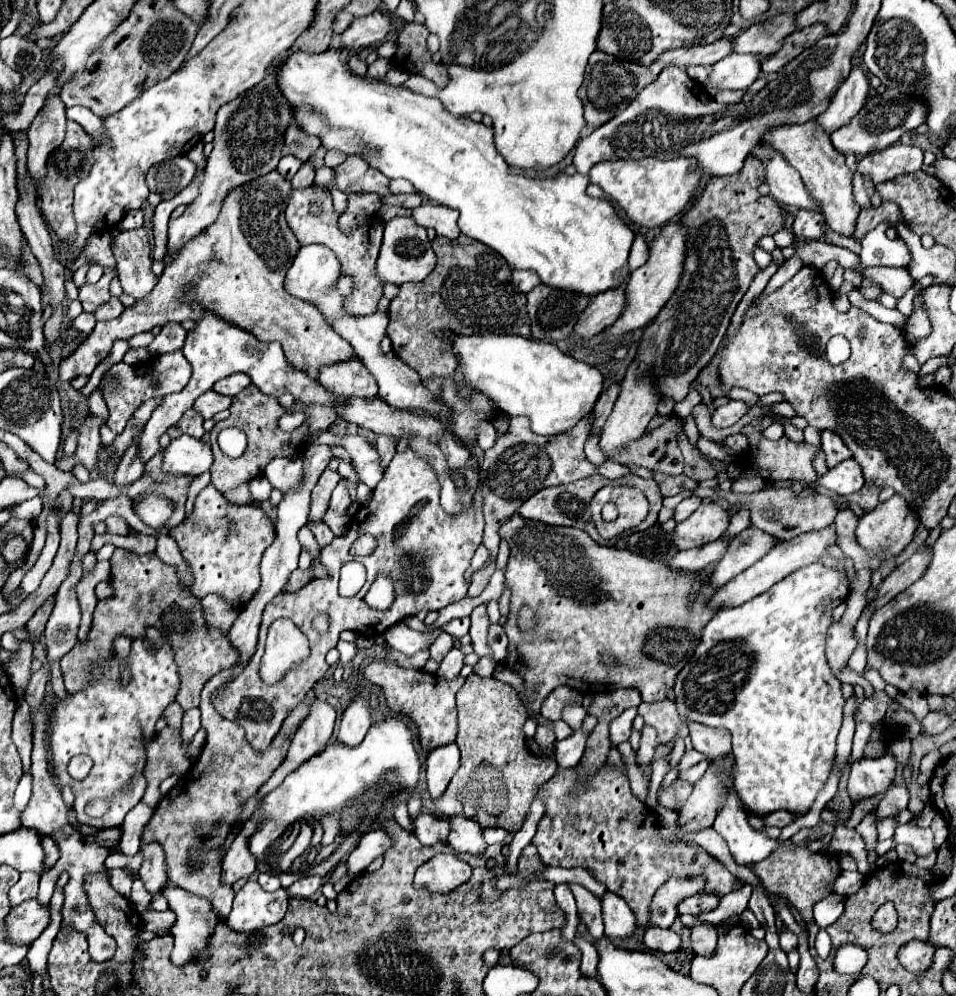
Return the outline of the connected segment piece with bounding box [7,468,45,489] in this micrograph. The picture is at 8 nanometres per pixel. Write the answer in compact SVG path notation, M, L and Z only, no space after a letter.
M29 468L26 472L23 472L22 474L11 475L7 473L7 476L19 477L27 482L29 485L37 489L42 489L45 485L44 479L38 473L34 472L32 468Z

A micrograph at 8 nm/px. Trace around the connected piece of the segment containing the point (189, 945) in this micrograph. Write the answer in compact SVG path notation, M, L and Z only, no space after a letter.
M168 884L164 888L164 898L168 900L170 904L170 910L176 914L176 922L174 926L170 928L170 934L174 938L174 950L170 954L170 960L174 962L174 966L184 966L188 962L198 962L198 960L204 960L204 950L208 948L208 942L214 934L214 926L220 922L218 914L214 912L214 908L210 906L210 900L206 898L198 898L174 884Z

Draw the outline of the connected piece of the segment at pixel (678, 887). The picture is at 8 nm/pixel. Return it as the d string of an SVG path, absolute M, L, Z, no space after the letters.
M698 874L694 878L668 878L652 898L650 922L646 926L638 928L638 934L634 934L634 940L642 942L644 930L650 926L670 928L678 916L678 912L676 912L678 902L682 902L684 898L688 898L696 892L702 892L704 884L706 884L706 878L702 878L702 874Z

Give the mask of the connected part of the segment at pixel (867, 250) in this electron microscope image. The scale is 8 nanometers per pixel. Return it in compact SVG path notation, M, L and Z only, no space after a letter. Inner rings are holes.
M880 222L878 228L870 230L870 234L862 240L860 260L862 266L900 266L906 268L910 264L910 252L902 240L888 240L886 230L890 222Z

